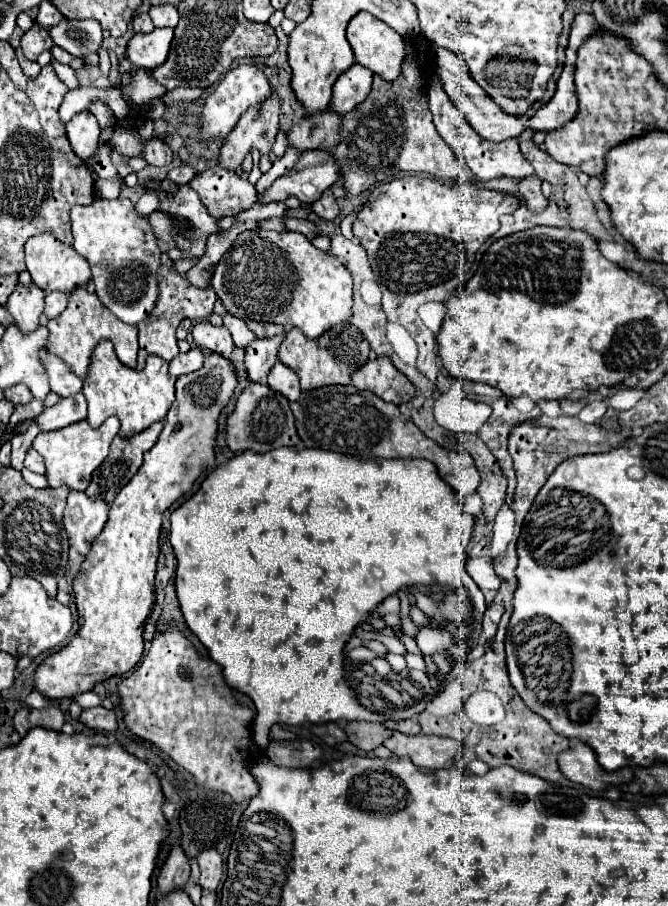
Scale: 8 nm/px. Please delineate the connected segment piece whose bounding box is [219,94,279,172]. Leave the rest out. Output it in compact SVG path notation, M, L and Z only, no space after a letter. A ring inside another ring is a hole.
M273 94L259 108L249 108L223 140L219 150L221 168L235 172L251 148L269 154L279 132L279 100Z

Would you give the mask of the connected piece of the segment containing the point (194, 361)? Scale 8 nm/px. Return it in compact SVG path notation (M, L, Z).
M193 348L185 354L177 354L171 362L169 362L169 372L173 376L183 376L189 372L195 372L203 366L203 352L201 348Z

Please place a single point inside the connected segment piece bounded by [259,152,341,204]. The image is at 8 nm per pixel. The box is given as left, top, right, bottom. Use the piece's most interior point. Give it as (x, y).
(316, 171)

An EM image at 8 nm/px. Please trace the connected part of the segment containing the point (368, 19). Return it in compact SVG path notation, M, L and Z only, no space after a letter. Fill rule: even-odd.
M359 12L347 26L347 40L355 52L355 60L367 66L373 74L379 74L389 82L401 74L401 66L405 60L405 38L391 26L387 26L383 20L375 18L369 12Z

